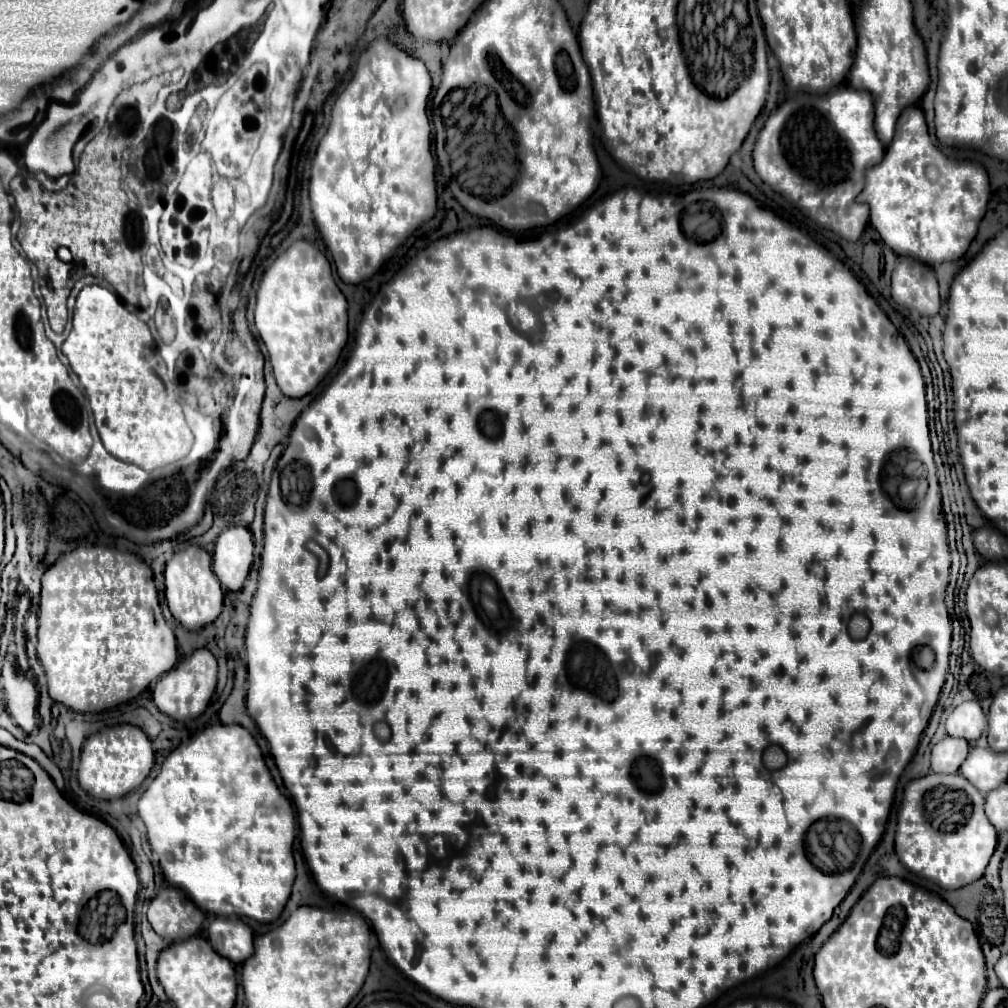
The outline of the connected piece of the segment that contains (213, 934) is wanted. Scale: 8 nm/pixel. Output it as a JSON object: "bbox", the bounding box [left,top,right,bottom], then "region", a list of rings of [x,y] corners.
{"bbox":[207,917,253,965],"region":[[[215,917],[207,929],[207,939],[219,955],[235,965],[253,955],[253,931],[239,917]]]}

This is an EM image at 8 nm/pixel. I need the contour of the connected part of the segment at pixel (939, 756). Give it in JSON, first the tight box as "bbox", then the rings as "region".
{"bbox":[931,737,969,773],"region":[[[945,737],[931,749],[931,771],[933,773],[957,773],[965,761],[969,743],[965,739]]]}

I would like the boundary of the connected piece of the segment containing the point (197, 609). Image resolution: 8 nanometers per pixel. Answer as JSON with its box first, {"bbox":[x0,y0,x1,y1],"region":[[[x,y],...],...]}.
{"bbox":[165,545,223,629],"region":[[[191,545],[173,555],[165,567],[165,599],[171,615],[187,629],[201,629],[217,619],[223,607],[223,589],[211,569],[211,555],[197,545]]]}

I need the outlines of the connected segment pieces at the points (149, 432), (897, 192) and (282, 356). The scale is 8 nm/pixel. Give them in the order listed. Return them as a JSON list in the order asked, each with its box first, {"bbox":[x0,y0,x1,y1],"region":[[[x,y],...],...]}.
[{"bbox":[61,285,193,471],"region":[[[89,285],[79,293],[73,329],[61,349],[87,391],[97,431],[113,457],[145,471],[187,457],[193,433],[183,417],[153,335],[147,323],[129,313],[115,293],[99,285]]]},{"bbox":[857,107,989,265],"region":[[[907,107],[895,129],[895,137],[885,151],[883,161],[865,175],[865,189],[857,197],[859,203],[871,207],[871,225],[879,231],[883,243],[897,255],[911,255],[925,265],[955,261],[963,257],[969,243],[977,235],[977,227],[985,215],[989,199],[989,179],[981,165],[971,161],[951,161],[929,137],[923,111]]]},{"bbox":[255,241,347,397],"region":[[[295,241],[281,257],[273,261],[273,265],[265,271],[255,305],[255,327],[267,345],[269,359],[273,365],[273,373],[277,385],[287,397],[303,397],[311,393],[317,383],[327,375],[327,371],[337,363],[345,343],[347,343],[347,299],[339,291],[331,265],[327,257],[311,243],[311,241]]]}]

